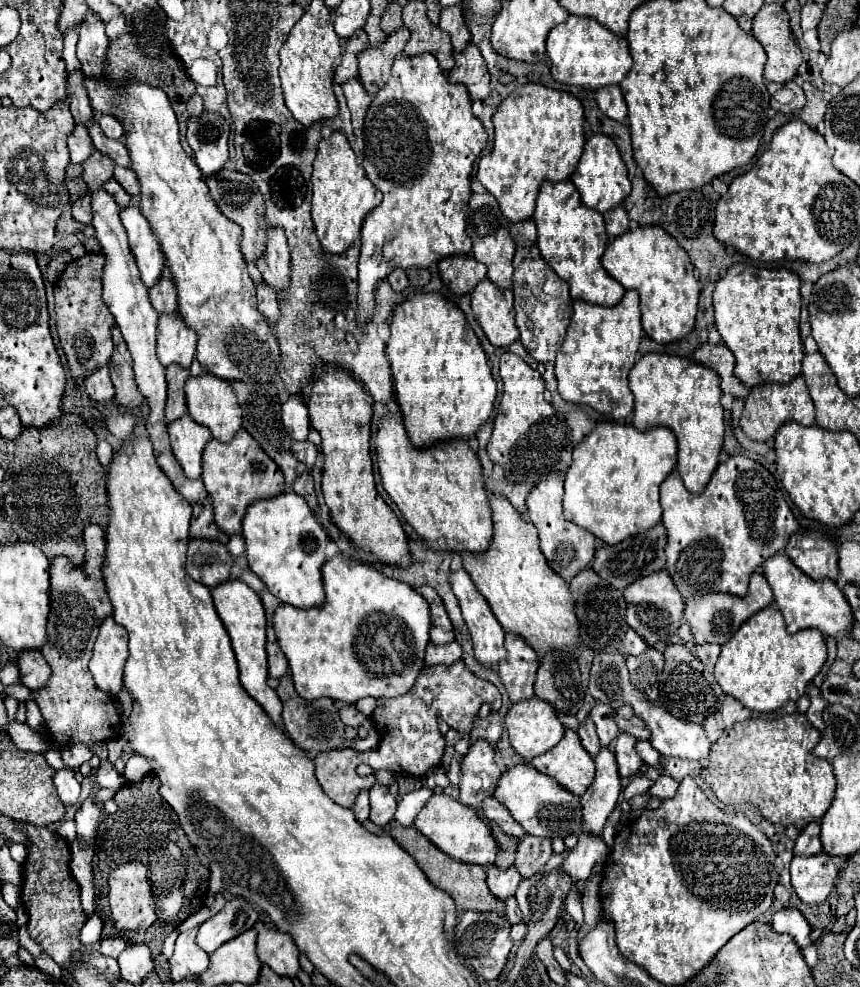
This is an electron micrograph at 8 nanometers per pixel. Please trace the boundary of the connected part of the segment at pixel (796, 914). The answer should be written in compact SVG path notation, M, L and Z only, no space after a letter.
M786 907L778 913L774 913L772 917L772 929L776 933L788 933L796 939L798 947L808 947L812 945L812 939L810 939L810 925L808 921L804 919L804 915L796 909L796 907Z

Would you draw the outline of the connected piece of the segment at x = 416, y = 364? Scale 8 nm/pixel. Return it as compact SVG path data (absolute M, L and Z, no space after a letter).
M438 293L410 295L394 309L390 333L386 357L402 421L414 447L424 449L446 439L474 437L492 415L496 381L464 313Z

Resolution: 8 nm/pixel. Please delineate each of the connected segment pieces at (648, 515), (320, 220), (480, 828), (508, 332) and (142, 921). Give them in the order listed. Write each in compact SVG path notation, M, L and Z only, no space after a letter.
M598 423L574 449L572 457L574 461L564 479L564 517L568 521L590 531L606 545L614 545L630 535L648 531L660 521L662 507L658 501L658 487L676 467L676 437L672 429L654 427L650 431L638 431L632 425Z
M332 133L330 139L322 139L312 171L312 221L320 245L328 253L344 253L358 237L364 217L378 207L382 193L366 179L364 169L356 163L356 155L342 133Z
M432 795L422 807L422 811L416 815L414 827L420 829L422 835L426 835L440 851L450 855L452 859L464 861L464 863L476 863L476 865L492 865L498 853L498 845L486 825L486 821L464 803L448 797L448 795Z
M490 279L480 281L472 291L472 313L494 347L508 347L518 339L510 289L500 291Z
M130 861L116 867L108 877L108 897L111 917L118 929L148 929L156 917L156 899L148 883L148 869L140 861Z

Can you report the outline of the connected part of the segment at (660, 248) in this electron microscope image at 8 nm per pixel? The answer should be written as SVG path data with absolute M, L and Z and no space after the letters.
M638 227L612 239L602 255L602 265L624 289L638 291L642 327L650 339L672 343L684 339L694 329L700 295L698 281L692 273L694 267L686 251L662 227Z

